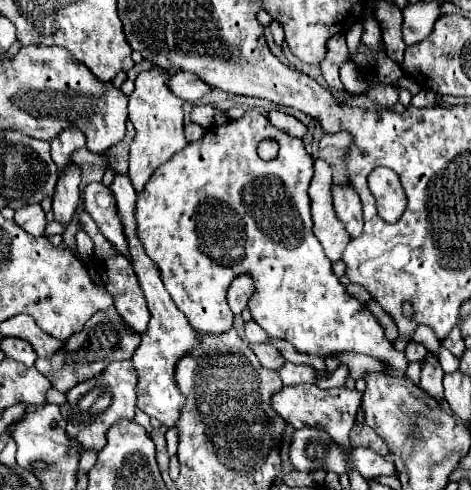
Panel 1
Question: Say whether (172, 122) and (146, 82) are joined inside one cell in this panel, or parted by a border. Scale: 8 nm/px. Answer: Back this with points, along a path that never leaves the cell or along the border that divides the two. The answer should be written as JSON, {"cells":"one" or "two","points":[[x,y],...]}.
{"cells":"one","points":[[148,97]]}

